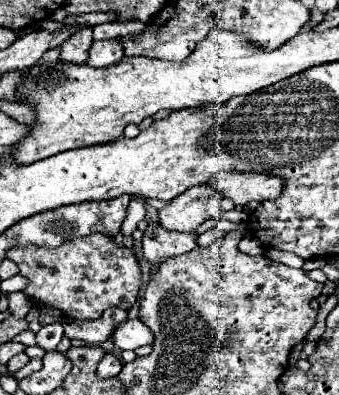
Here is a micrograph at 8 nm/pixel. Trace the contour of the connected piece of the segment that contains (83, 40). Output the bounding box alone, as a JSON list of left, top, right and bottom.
[59,26,93,64]

